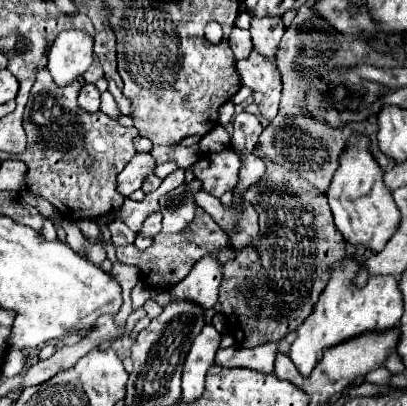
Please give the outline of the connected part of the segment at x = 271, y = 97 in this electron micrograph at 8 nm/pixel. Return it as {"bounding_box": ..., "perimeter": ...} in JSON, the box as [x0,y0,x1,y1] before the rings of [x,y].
{"bounding_box":[236,51,280,121],"perimeter":[[[252,51],[252,55],[236,65],[236,71],[240,75],[240,81],[244,87],[250,87],[252,91],[262,93],[262,101],[258,103],[260,115],[268,121],[272,121],[278,113],[280,103],[280,71],[276,67],[274,59],[262,57],[258,51]]]}

